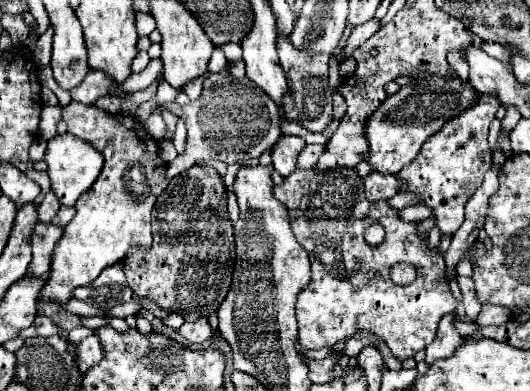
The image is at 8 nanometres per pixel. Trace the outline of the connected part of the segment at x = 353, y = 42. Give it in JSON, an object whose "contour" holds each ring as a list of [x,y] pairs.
{"contour":[[[372,18],[372,20],[364,22],[364,24],[356,26],[356,28],[354,28],[354,32],[350,34],[350,38],[348,38],[348,44],[346,44],[344,52],[342,52],[342,54],[338,54],[340,62],[344,62],[346,58],[350,58],[350,56],[352,56],[352,50],[354,50],[354,48],[358,48],[360,44],[364,44],[364,42],[366,42],[372,34],[376,34],[378,30],[380,30],[380,20],[378,20],[378,18]]]}

